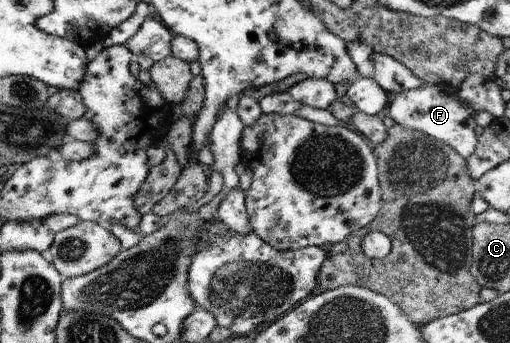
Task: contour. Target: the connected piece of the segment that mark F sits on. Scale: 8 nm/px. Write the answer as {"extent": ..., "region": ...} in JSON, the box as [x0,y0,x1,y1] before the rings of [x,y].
{"extent":[385,84,476,159],"region":[[[422,84],[404,93],[390,94],[385,113],[396,125],[413,131],[421,131],[425,135],[442,141],[465,159],[472,154],[476,146],[474,119],[467,108],[460,106],[455,95],[443,93],[441,88],[440,84]]]}

